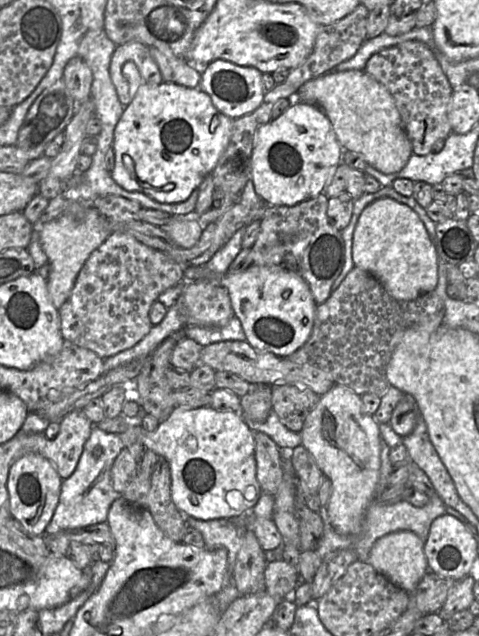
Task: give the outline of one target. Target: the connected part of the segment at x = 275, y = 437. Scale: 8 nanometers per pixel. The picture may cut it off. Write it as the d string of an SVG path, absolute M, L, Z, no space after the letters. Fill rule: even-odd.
M273 409L264 422L255 422L250 419L244 419L244 421L250 430L268 435L282 451L291 451L302 444L301 434L283 425Z

